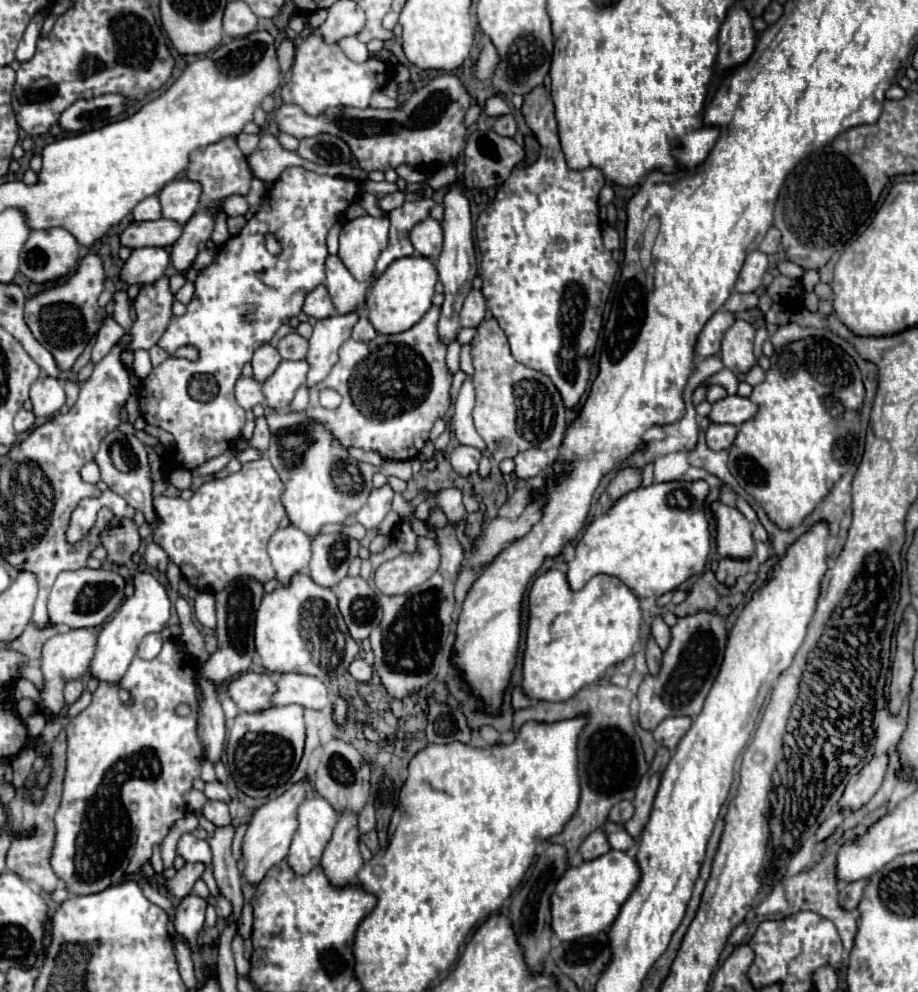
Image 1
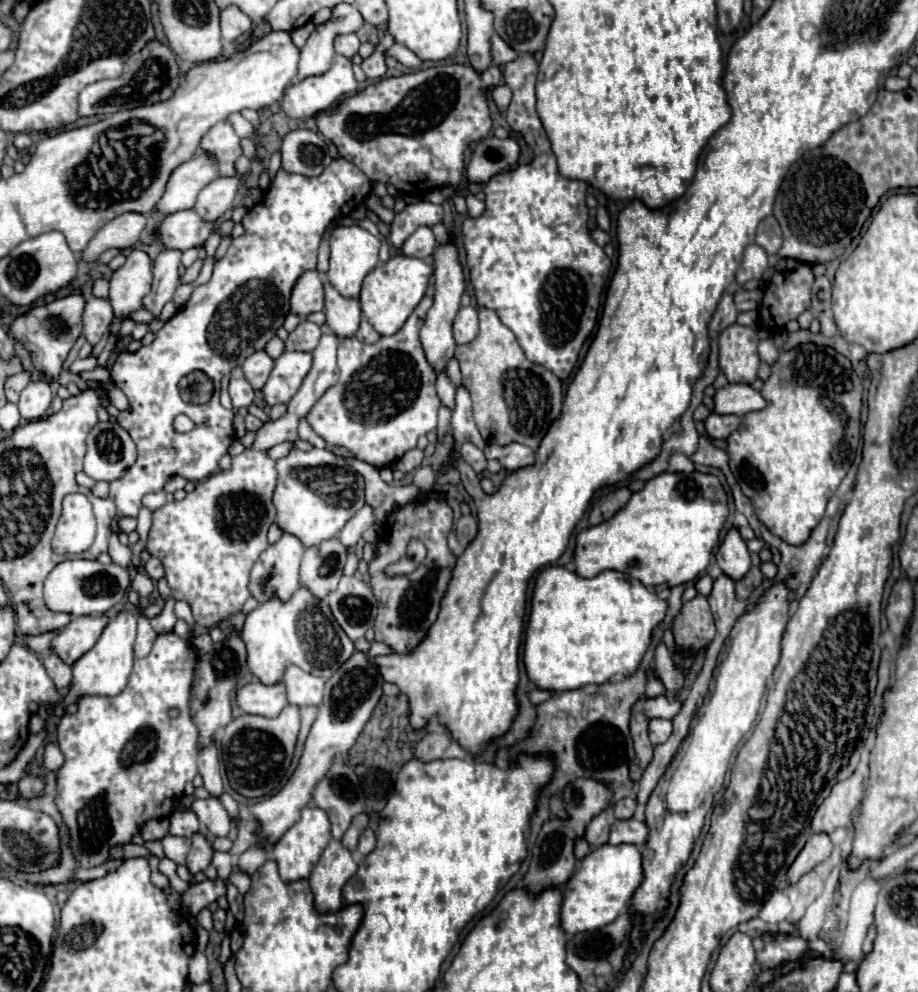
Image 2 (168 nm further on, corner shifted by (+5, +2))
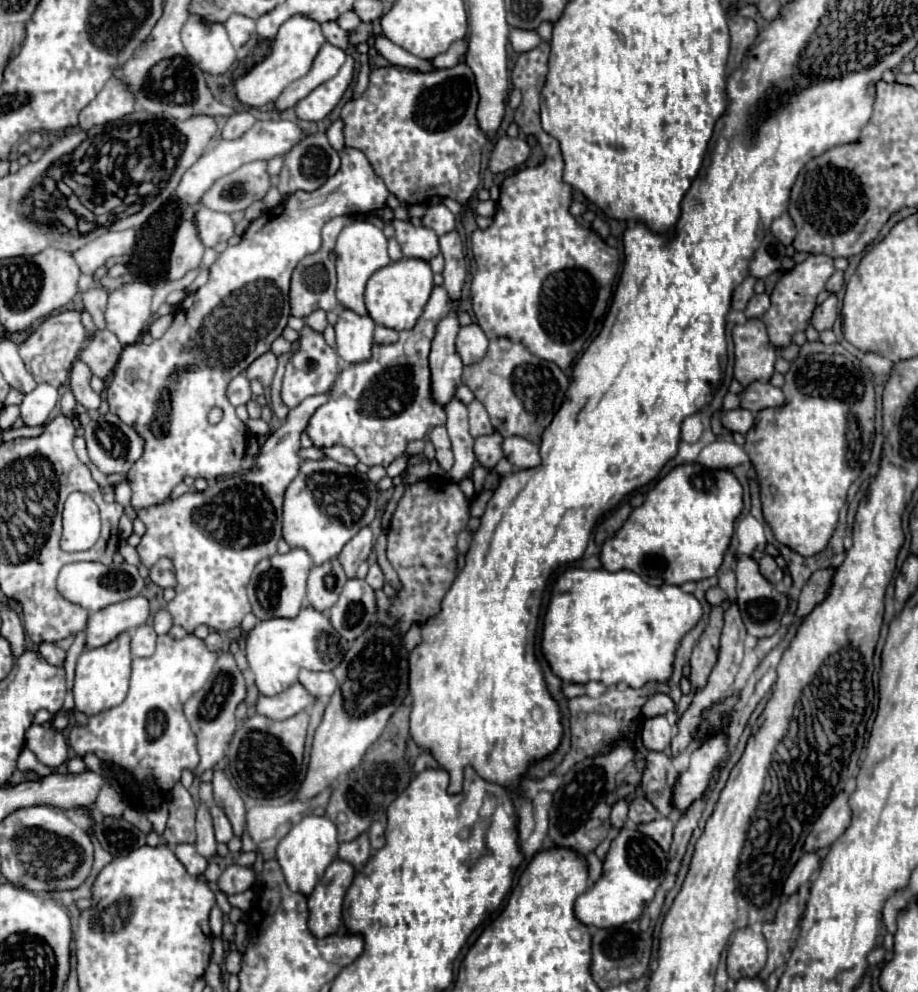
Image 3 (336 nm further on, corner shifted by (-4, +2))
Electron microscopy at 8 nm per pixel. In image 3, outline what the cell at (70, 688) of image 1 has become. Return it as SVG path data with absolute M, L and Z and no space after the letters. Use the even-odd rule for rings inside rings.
M41 643L41 645L39 645L39 655L41 655L47 663L51 663L51 665L55 665L55 667L63 665L63 663L65 663L65 657L67 657L67 653L65 653L63 649L59 649L55 643Z

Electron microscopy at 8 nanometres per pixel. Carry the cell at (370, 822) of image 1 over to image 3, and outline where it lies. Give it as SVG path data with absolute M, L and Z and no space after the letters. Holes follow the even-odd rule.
M361 833L357 839L341 843L339 847L339 857L345 857L345 861L353 861L353 867L361 867L365 865L365 861L369 861L371 857L371 847L369 847L369 835Z

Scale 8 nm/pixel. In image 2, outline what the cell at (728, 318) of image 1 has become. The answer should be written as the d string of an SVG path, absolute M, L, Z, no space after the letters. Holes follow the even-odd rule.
M726 291L718 303L718 309L710 321L710 329L720 333L724 331L730 323L736 323L736 315L738 315L738 309L734 305L734 293L732 291Z

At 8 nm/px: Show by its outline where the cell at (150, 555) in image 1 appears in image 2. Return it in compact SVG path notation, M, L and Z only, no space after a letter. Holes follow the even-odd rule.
M150 557L150 559L146 561L144 569L146 569L146 573L148 573L148 577L150 577L152 581L158 581L158 579L162 579L162 577L164 577L162 563L160 563L156 557Z

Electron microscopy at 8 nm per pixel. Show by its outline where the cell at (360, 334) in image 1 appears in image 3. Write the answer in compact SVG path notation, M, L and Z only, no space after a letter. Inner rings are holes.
M375 327L375 343L395 343L399 333L389 327Z

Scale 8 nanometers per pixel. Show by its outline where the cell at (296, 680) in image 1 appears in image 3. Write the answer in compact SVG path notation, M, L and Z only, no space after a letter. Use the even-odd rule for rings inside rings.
M303 669L299 673L299 683L317 699L329 699L337 687L333 673L315 673L309 669Z

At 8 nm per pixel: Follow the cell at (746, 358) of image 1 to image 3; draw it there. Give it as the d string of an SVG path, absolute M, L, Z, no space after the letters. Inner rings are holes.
M749 319L743 325L733 327L735 343L735 379L745 387L751 381L767 383L773 375L773 365L777 359L775 345L767 337L767 329L761 319Z

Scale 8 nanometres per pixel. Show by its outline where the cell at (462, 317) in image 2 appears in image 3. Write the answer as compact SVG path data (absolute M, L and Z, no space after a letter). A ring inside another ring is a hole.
M469 323L461 327L457 335L457 351L467 365L469 361L479 361L487 349L487 335L477 323Z

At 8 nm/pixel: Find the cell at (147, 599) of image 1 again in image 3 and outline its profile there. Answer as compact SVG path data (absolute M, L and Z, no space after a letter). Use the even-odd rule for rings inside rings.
M127 631L103 647L87 649L85 653L81 653L77 659L79 669L75 669L75 687L73 687L75 711L93 715L119 705L127 697L129 679L131 679L131 661L133 661L131 635Z

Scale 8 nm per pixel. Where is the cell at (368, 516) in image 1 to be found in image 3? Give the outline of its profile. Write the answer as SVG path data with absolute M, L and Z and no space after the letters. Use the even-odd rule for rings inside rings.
M363 527L341 551L339 561L347 573L347 577L355 577L355 571L361 561L365 561L373 547L373 533L369 527Z

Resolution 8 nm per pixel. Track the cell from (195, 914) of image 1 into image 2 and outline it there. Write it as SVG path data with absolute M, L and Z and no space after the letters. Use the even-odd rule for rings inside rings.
M216 877L216 879L206 879L202 883L190 885L188 891L182 895L182 903L184 903L184 909L190 915L194 915L194 911L208 907L208 903L216 901L222 895L226 895L226 881Z

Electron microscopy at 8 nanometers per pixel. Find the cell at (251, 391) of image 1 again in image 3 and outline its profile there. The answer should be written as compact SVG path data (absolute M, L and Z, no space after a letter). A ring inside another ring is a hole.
M237 375L237 377L229 383L229 387L227 387L227 399L229 399L235 407L239 407L239 405L245 405L251 397L253 397L253 393L251 393L249 379L247 379L245 375Z

